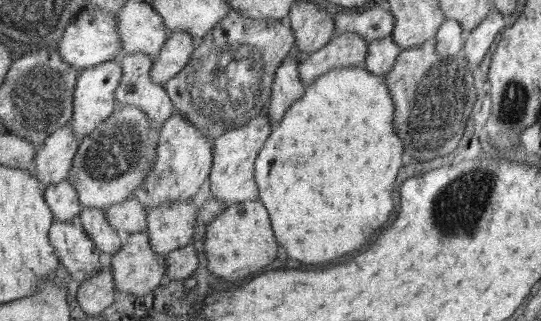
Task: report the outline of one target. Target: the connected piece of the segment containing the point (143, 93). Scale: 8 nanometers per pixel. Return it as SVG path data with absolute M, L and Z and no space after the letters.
M128 55L122 61L122 83L118 86L116 107L135 106L150 115L150 127L163 125L176 113L168 84L154 83L154 58L146 55Z

